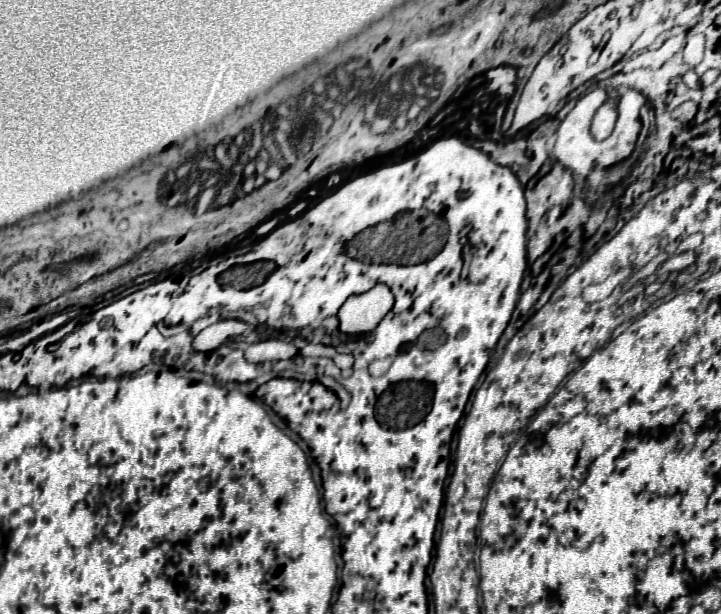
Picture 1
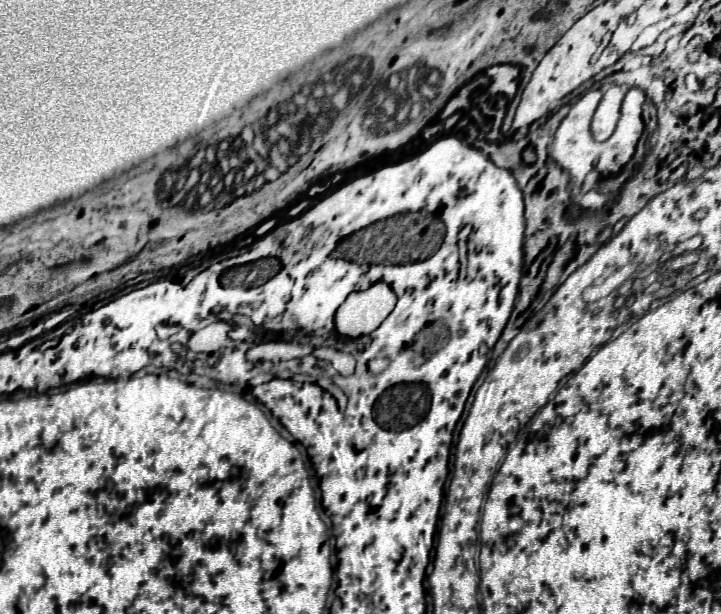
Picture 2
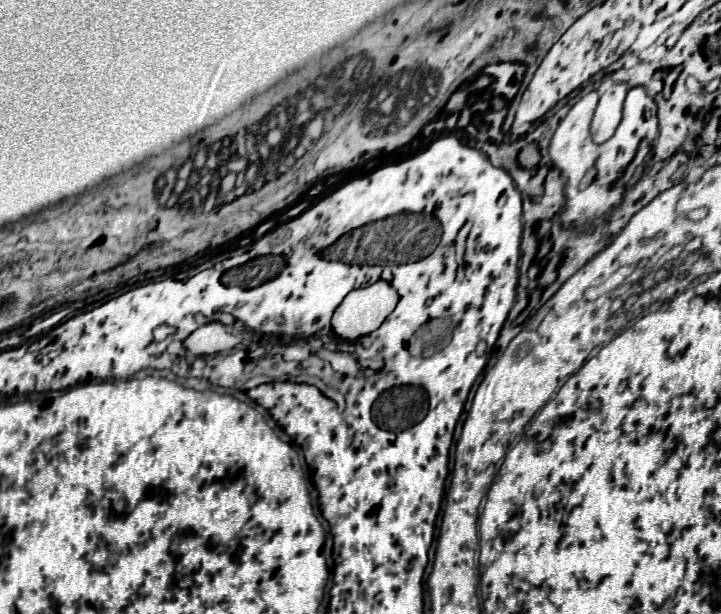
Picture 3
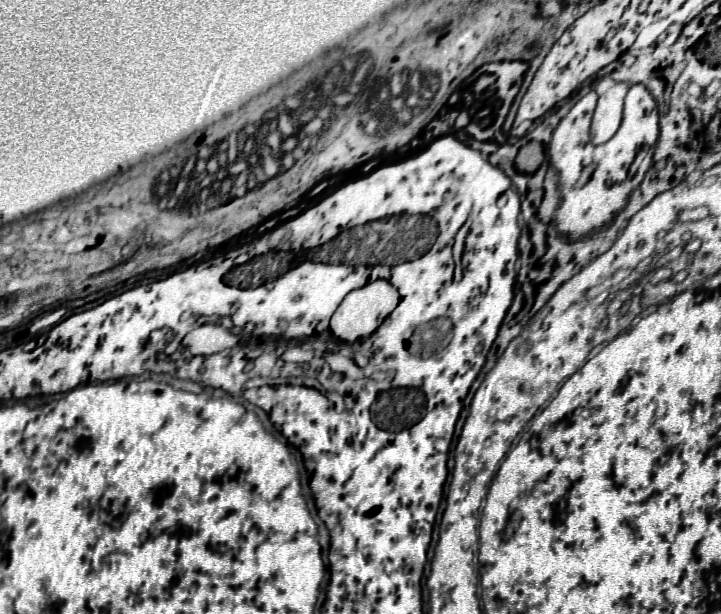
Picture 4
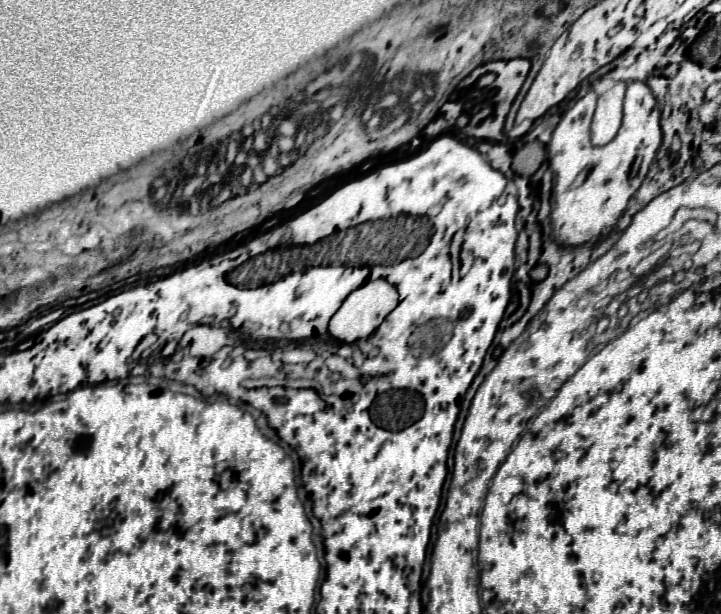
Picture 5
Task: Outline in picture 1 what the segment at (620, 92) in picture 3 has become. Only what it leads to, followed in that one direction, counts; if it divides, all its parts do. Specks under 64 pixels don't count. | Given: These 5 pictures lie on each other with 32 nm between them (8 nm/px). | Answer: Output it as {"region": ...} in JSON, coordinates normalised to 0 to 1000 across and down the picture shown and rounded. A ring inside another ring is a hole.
{"region":[[[843,143],[843,163],[829,176],[821,195],[821,221],[827,228],[840,228],[854,202],[854,169],[860,163],[863,143]]]}

